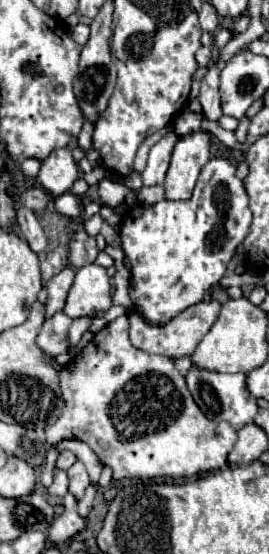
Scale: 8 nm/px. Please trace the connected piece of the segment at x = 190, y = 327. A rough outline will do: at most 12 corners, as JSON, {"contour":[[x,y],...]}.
{"contour":[[198,302],[164,326],[132,310],[130,340],[144,352],[192,354],[220,304]]}

